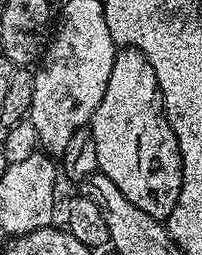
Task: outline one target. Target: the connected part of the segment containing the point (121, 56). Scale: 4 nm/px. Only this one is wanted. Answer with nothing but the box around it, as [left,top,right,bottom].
[88,47,182,222]

